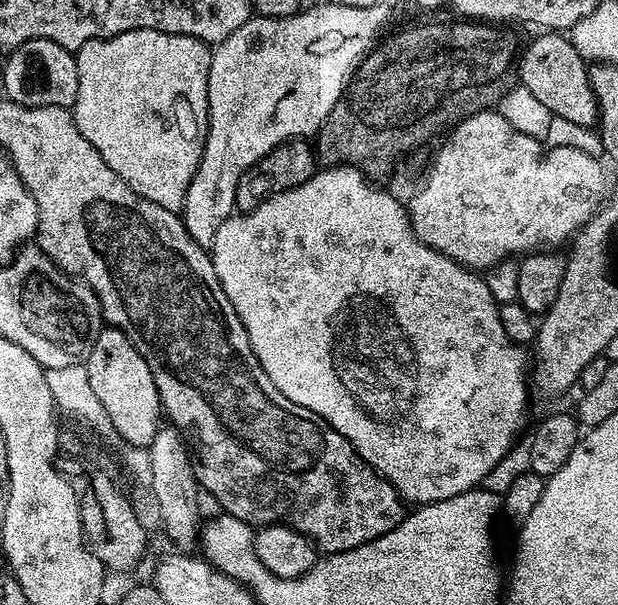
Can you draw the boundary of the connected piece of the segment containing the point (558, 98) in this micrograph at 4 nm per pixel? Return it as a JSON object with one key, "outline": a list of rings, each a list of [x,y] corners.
{"outline":[[[548,30],[540,36],[528,49],[523,49],[522,55],[518,60],[518,68],[520,64],[519,83],[526,86],[526,90],[530,90],[530,94],[534,94],[538,99],[547,106],[553,114],[553,117],[565,120],[568,124],[577,124],[580,128],[588,128],[597,123],[600,115],[600,108],[596,104],[596,95],[590,86],[590,78],[588,77],[589,65],[585,59],[580,56],[578,50],[572,44],[571,39],[567,35],[557,34],[555,31]]]}

